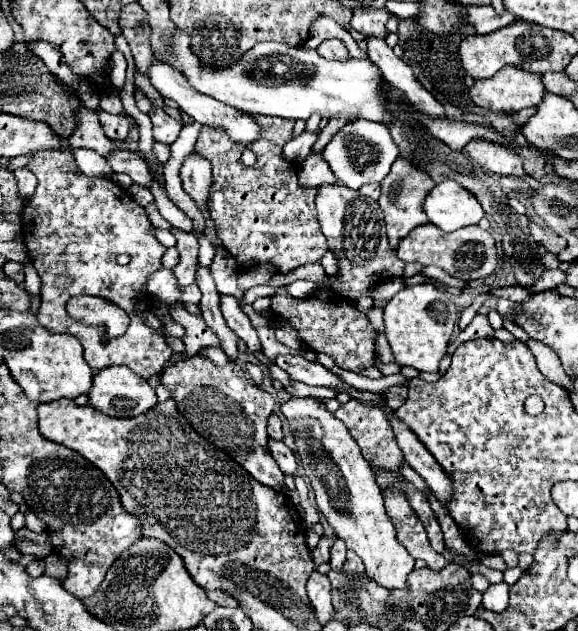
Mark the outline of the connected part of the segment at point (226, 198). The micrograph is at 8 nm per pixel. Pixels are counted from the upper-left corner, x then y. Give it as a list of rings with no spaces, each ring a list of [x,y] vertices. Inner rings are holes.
[[[255,116],[255,120],[259,120],[267,132],[249,144],[257,156],[253,166],[241,162],[243,146],[231,144],[221,128],[203,128],[195,152],[213,164],[210,216],[219,228],[223,246],[237,260],[237,266],[243,272],[253,274],[261,264],[271,264],[275,274],[287,276],[303,264],[319,262],[329,248],[315,212],[315,188],[309,190],[299,186],[295,166],[281,158],[281,148],[291,140],[295,122],[271,116]]]

